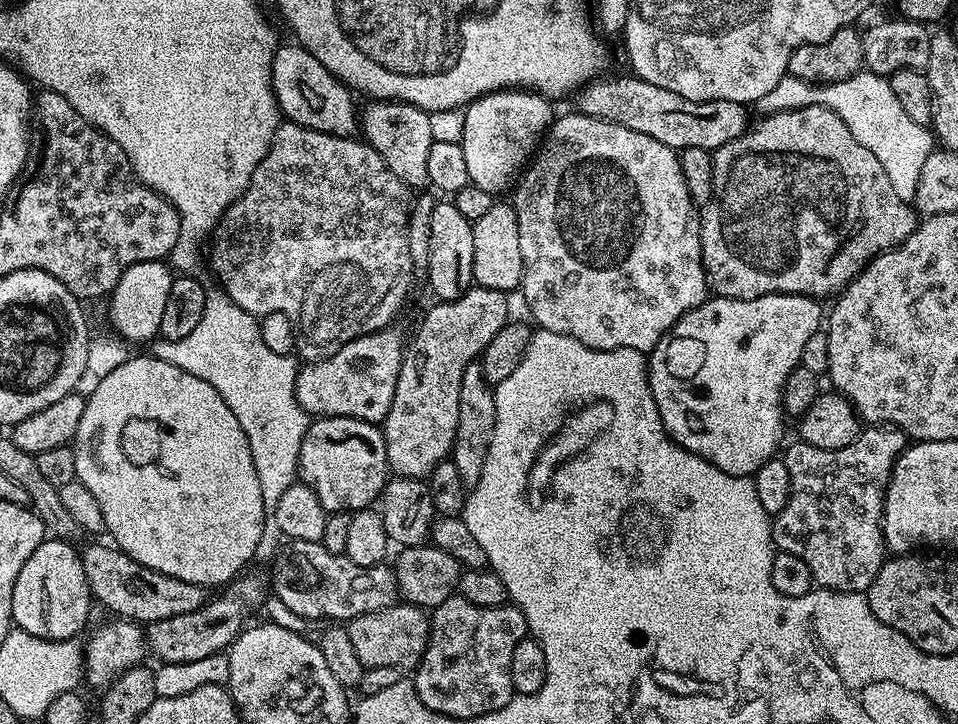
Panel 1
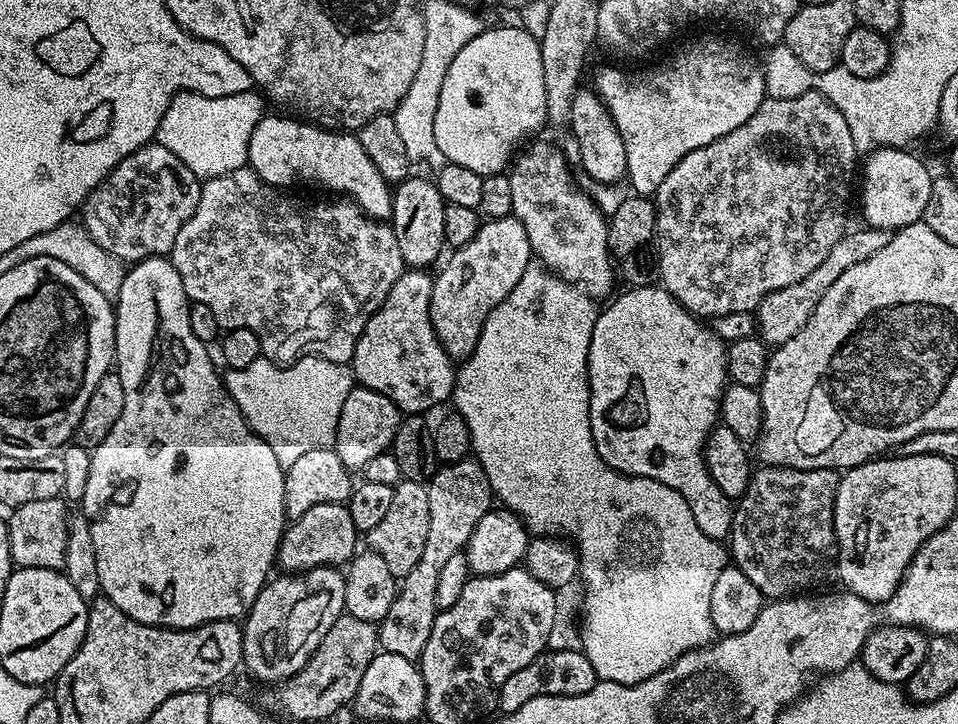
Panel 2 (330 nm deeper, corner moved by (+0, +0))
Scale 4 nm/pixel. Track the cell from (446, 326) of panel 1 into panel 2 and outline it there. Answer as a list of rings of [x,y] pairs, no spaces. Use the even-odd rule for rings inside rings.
[[[514,215],[484,220],[478,234],[451,255],[443,261],[444,269],[435,273],[432,282],[430,322],[448,355],[453,361],[463,362],[478,346],[486,318],[518,286],[518,278],[522,278],[534,257],[526,226]]]

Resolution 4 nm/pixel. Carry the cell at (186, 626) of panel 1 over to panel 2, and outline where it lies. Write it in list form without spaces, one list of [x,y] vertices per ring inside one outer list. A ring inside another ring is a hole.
[[[347,503],[323,504],[306,510],[300,520],[293,520],[284,529],[280,548],[276,551],[279,567],[285,573],[305,572],[308,568],[326,568],[344,566],[356,555],[358,533],[354,521],[350,518]]]

